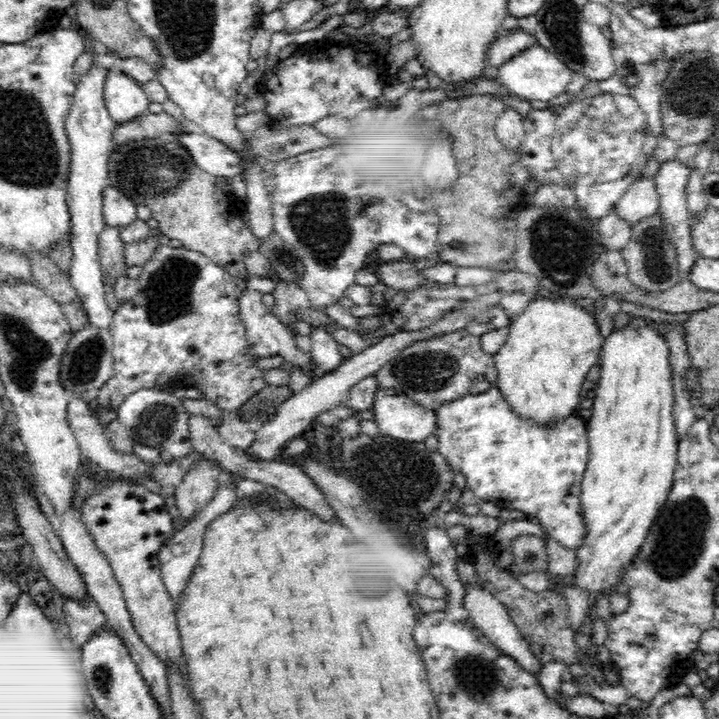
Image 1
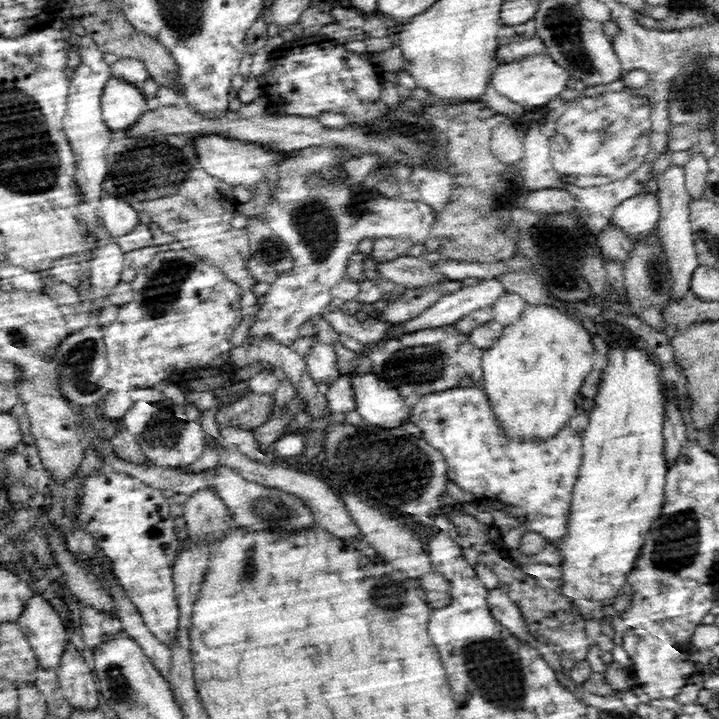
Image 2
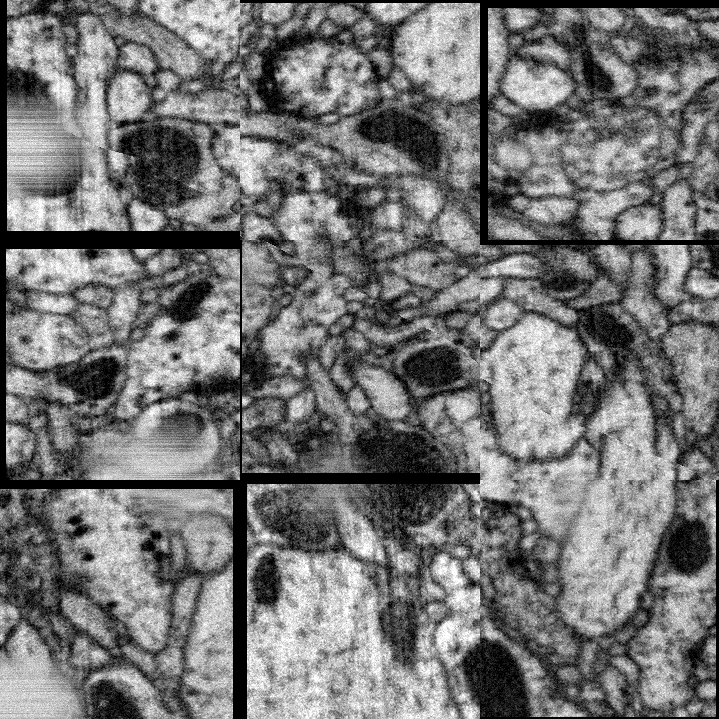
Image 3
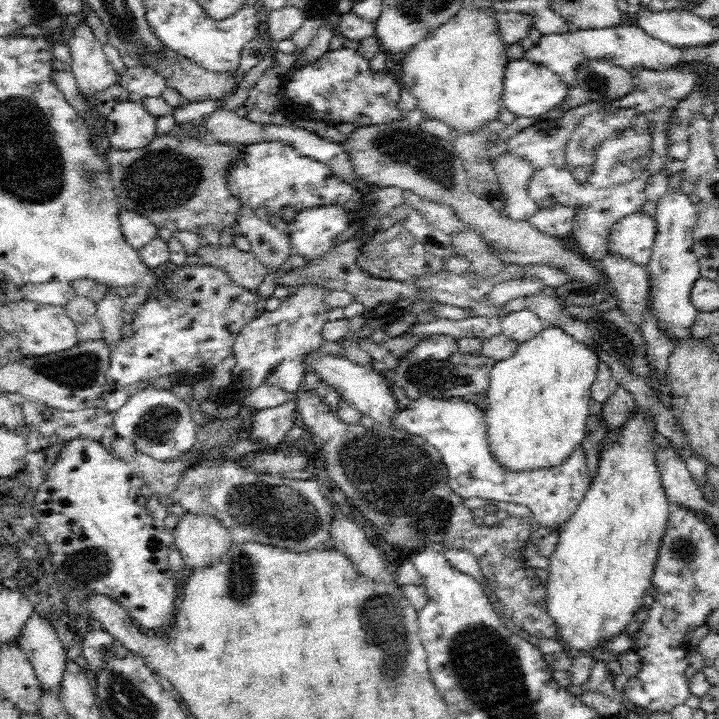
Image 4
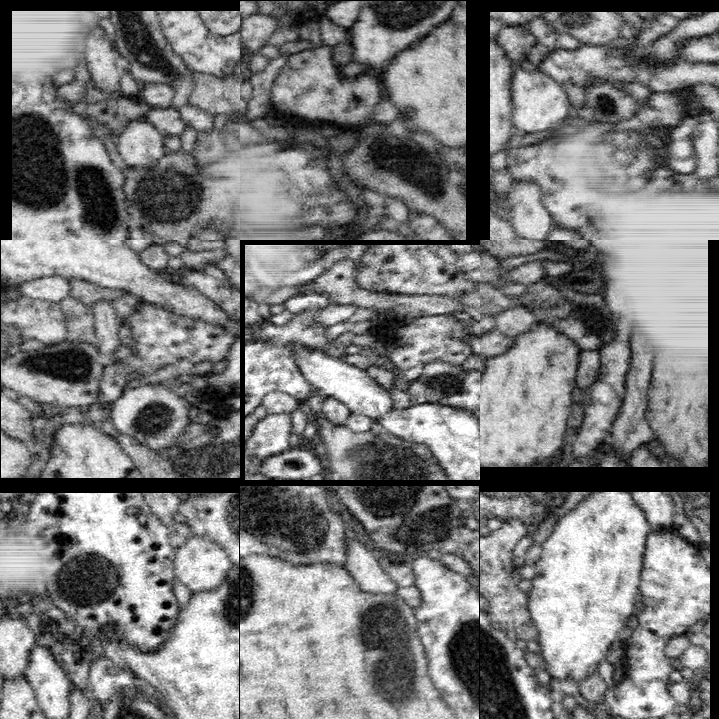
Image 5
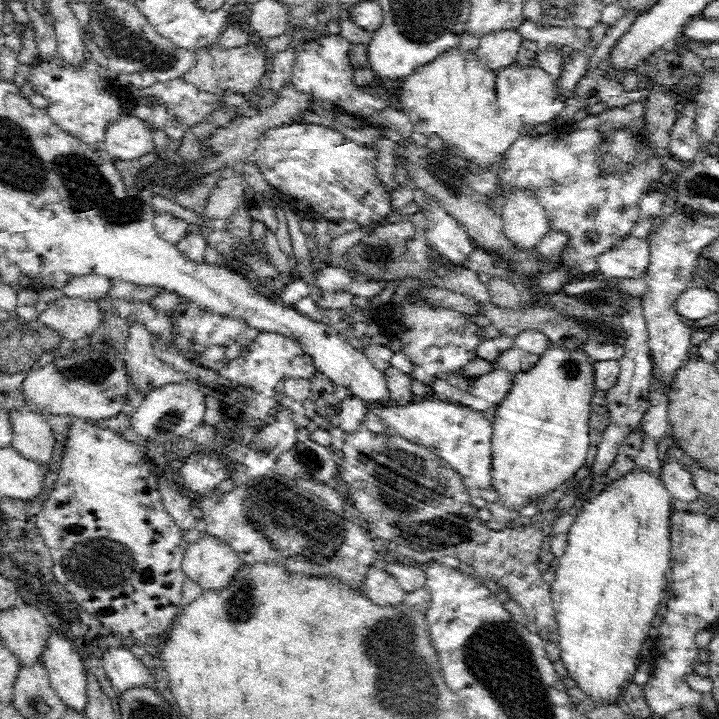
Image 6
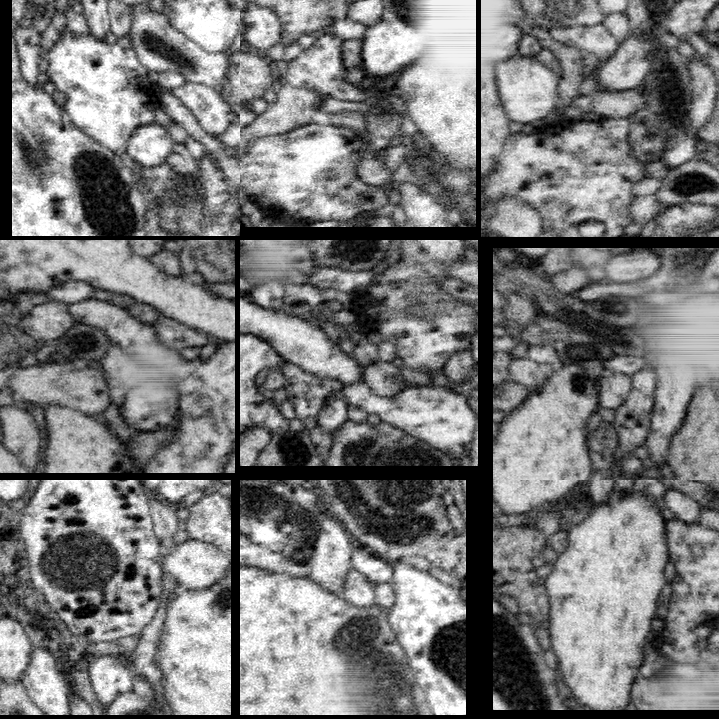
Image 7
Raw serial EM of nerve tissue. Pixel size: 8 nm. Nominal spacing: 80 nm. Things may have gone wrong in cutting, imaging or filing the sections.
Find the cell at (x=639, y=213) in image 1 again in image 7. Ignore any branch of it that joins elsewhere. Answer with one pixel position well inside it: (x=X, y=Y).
(x=630, y=267)

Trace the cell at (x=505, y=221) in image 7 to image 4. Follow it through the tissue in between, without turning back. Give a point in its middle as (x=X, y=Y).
(x=513, y=174)

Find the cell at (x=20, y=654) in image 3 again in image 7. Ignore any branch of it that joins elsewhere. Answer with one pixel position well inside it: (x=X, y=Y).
(x=44, y=685)

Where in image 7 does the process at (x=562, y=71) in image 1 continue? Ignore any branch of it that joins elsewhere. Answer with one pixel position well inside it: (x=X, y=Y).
(x=528, y=91)

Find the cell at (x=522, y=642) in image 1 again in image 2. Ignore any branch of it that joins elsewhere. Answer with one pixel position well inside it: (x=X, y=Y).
(x=502, y=608)

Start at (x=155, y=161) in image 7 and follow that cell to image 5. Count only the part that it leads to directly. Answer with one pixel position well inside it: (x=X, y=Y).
(x=141, y=146)

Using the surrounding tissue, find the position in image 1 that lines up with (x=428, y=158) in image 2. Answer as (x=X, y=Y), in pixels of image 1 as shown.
(x=435, y=160)

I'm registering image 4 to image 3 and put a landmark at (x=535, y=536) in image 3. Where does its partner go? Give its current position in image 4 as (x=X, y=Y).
(x=534, y=534)

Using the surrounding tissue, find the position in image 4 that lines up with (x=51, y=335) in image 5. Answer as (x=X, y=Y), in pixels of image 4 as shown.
(x=61, y=343)

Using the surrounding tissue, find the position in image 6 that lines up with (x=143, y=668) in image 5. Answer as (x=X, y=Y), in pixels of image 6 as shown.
(x=150, y=649)

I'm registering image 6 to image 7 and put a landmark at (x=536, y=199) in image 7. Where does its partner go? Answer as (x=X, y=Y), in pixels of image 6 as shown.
(x=542, y=208)

